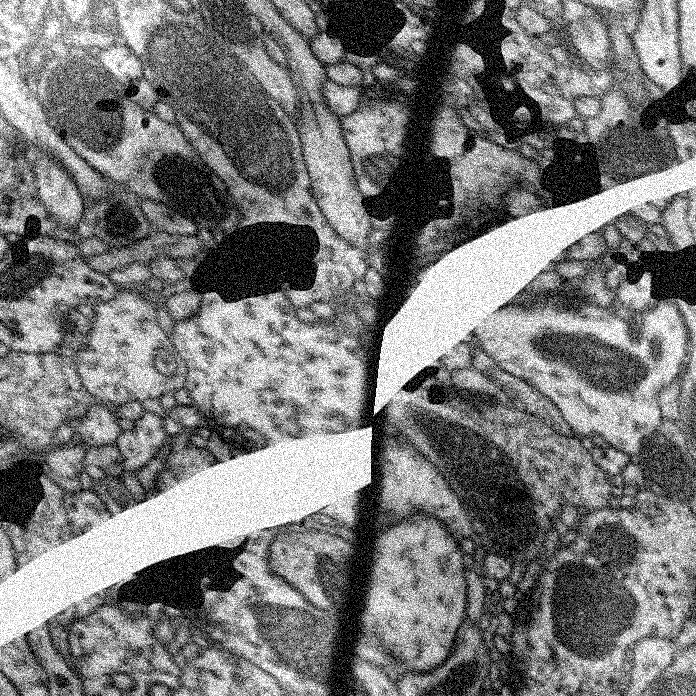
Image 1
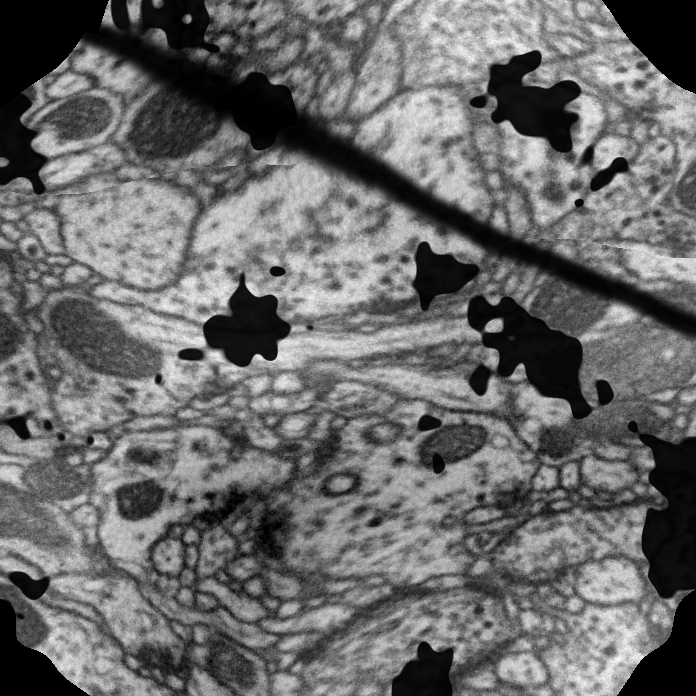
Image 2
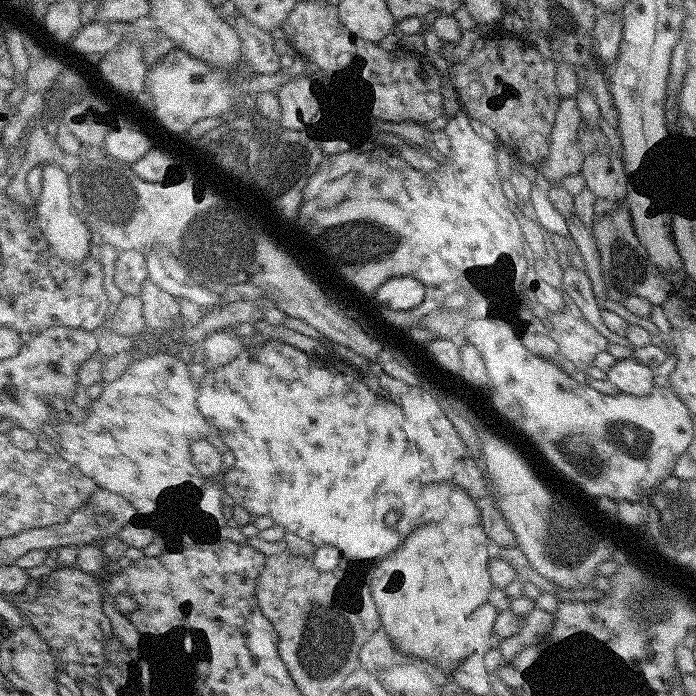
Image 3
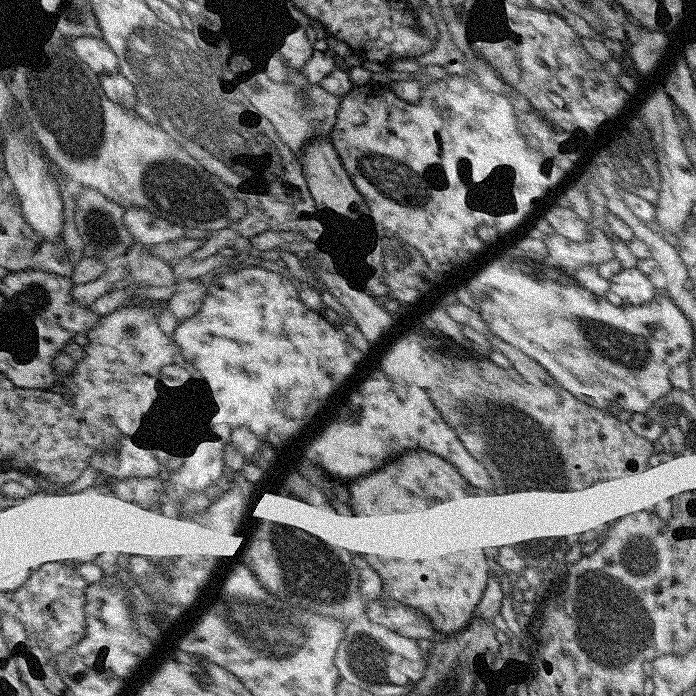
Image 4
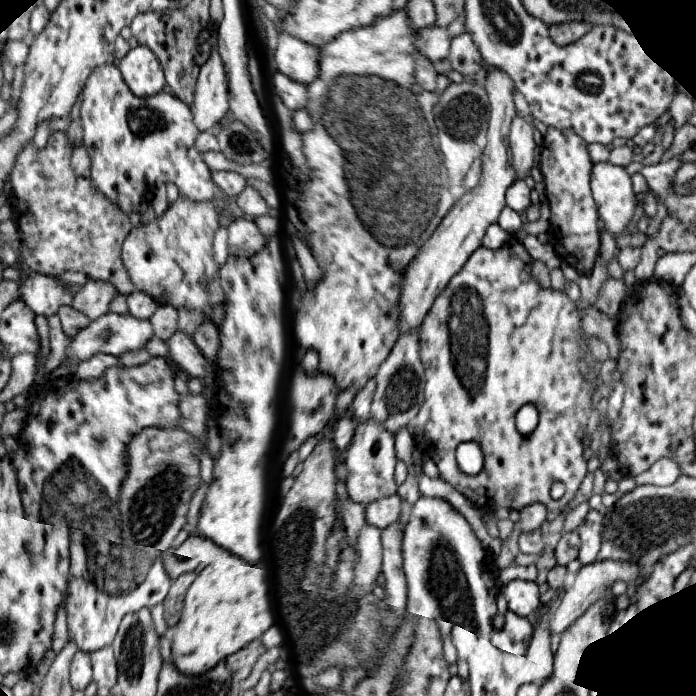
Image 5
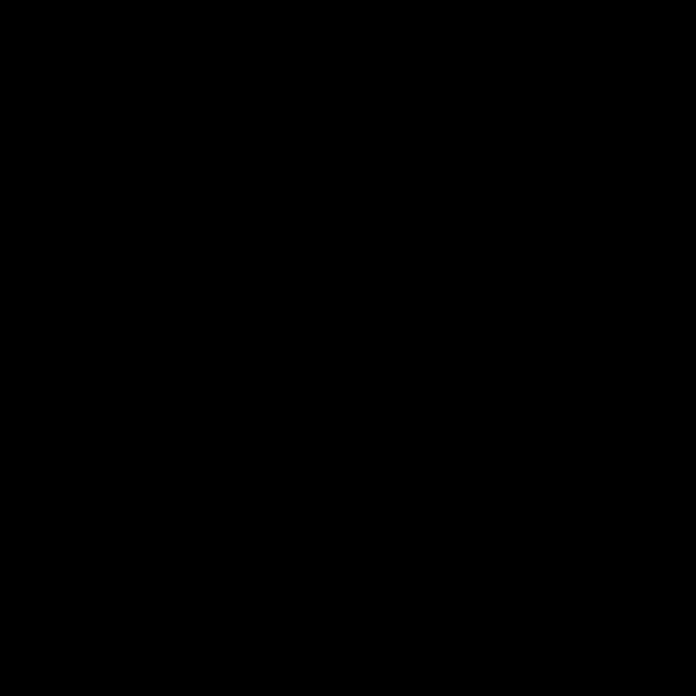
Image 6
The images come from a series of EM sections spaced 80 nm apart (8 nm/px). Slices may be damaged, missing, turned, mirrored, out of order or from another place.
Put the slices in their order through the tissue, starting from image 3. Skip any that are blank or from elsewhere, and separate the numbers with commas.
3, 2, 4, 1, 5

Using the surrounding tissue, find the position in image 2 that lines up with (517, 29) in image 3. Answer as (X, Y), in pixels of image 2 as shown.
(480, 674)

